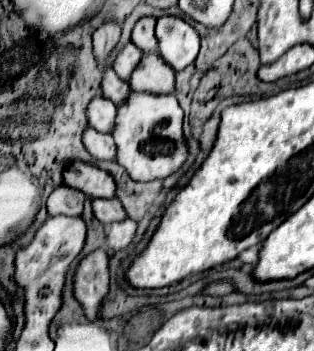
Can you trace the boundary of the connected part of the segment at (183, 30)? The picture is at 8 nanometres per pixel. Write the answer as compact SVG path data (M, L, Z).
M160 16L156 24L160 56L178 72L192 64L200 50L198 32L180 16Z

